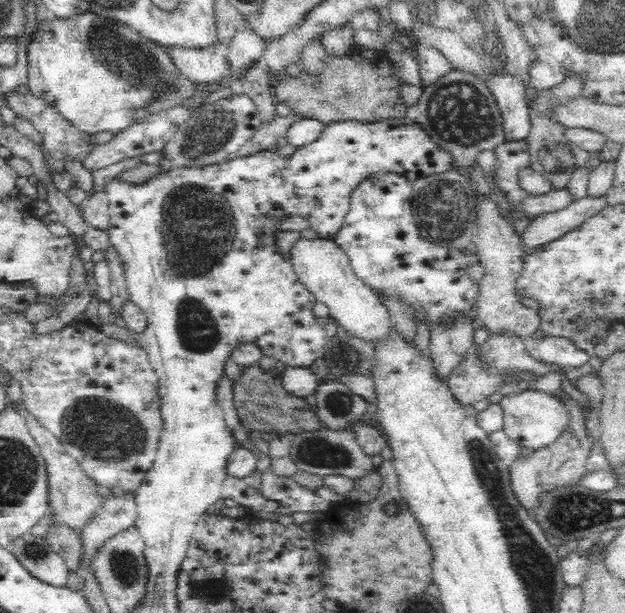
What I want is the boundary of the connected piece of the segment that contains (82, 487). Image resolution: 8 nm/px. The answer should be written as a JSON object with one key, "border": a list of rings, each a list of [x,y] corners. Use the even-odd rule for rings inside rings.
{"border":[[[20,399],[16,409],[18,409],[18,413],[24,418],[30,435],[40,446],[41,454],[47,463],[48,488],[50,488],[50,491],[48,491],[48,495],[50,495],[50,514],[51,511],[54,514],[51,525],[67,524],[68,527],[72,527],[72,529],[82,533],[86,523],[103,503],[103,498],[98,497],[96,491],[98,485],[90,480],[82,472],[78,462],[64,451],[62,442],[51,431],[46,430],[45,427],[38,423],[38,419],[28,411],[23,399]]]}

